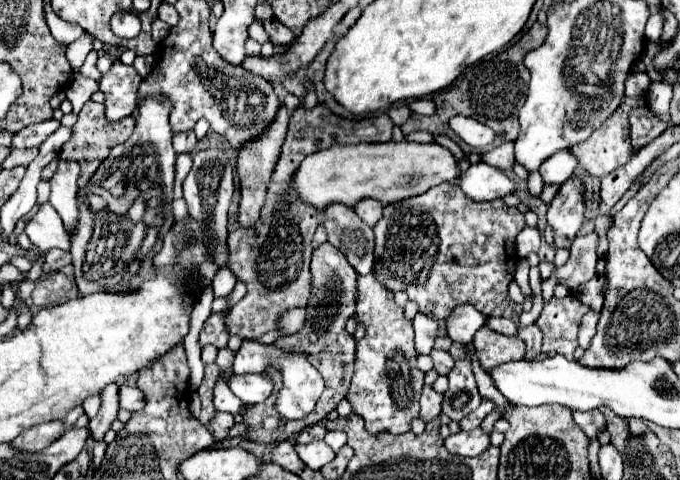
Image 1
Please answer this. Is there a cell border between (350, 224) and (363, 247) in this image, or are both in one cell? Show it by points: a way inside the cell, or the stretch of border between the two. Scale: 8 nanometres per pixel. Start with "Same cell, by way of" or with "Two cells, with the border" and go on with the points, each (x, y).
Same cell, by way of (352, 236)

